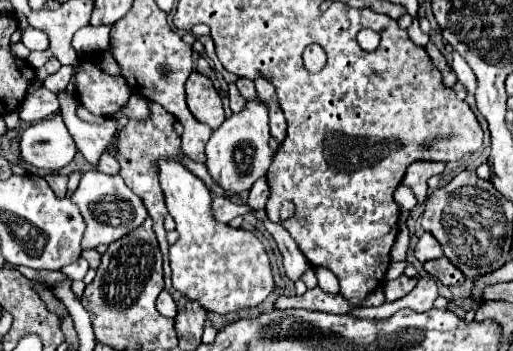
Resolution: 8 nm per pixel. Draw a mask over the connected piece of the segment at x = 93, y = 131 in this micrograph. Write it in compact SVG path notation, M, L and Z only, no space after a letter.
M65 90L57 94L59 98L59 104L61 104L61 116L63 116L63 122L67 124L69 128L69 134L73 136L79 152L85 156L85 160L93 166L99 164L99 156L103 154L105 146L109 144L111 136L115 134L115 128L117 128L117 122L115 118L107 118L105 124L101 126L91 126L83 120L77 118L75 114L75 98L71 94L67 94Z

